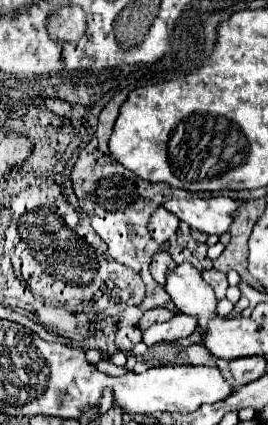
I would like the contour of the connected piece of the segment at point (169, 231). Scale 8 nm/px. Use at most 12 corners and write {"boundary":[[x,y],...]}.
{"boundary":[[164,207],[150,217],[148,231],[158,245],[176,235],[180,221]]}

